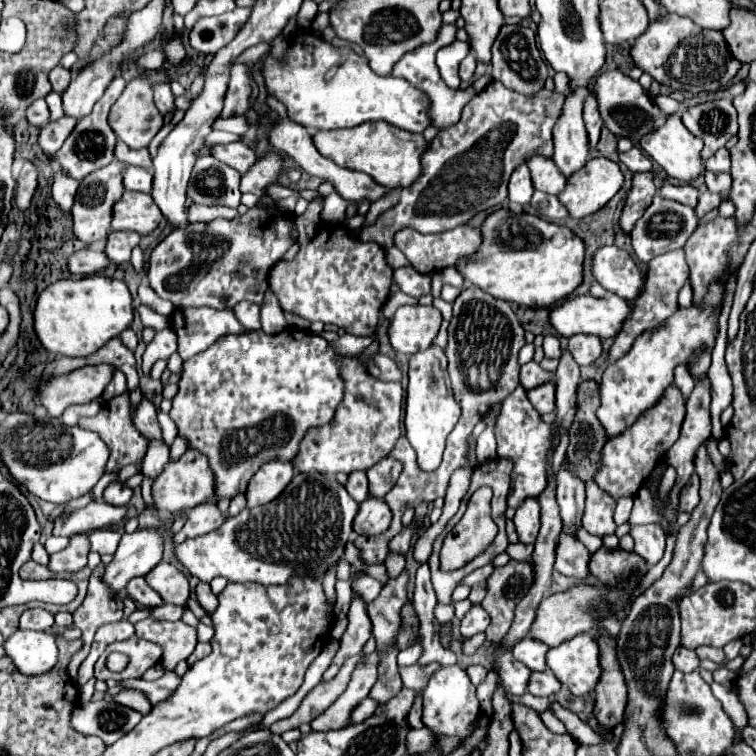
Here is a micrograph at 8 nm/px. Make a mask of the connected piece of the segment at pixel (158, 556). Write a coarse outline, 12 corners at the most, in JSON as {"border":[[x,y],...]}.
{"border":[[160,528],[124,534],[104,580],[122,590],[162,562]]}

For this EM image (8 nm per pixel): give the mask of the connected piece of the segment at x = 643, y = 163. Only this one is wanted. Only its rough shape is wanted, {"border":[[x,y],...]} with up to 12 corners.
{"border":[[640,148],[618,154],[632,174],[652,172],[650,158]]}

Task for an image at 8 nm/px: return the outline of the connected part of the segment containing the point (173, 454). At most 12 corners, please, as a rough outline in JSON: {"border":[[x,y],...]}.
{"border":[[178,435],[170,446],[169,459],[180,458],[188,448],[188,441]]}

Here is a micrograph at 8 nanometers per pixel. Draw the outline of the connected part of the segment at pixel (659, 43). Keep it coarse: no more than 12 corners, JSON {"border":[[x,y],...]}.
{"border":[[664,14],[634,66],[672,90],[722,90],[742,66],[720,32]]}

